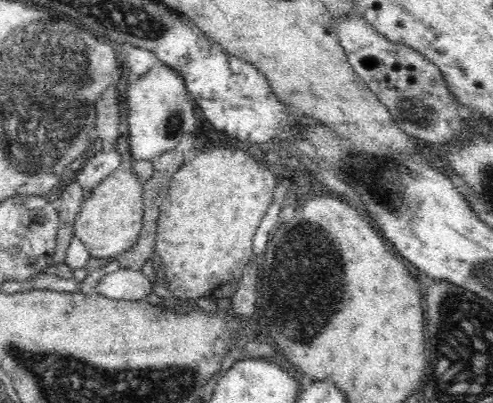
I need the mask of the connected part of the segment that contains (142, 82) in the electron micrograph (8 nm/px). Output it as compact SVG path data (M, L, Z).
M166 64L155 65L147 74L139 76L135 82L130 83L125 96L128 103L129 149L135 162L138 160L152 160L153 157L178 147L182 139L190 137L195 129L194 125L198 122L194 116L196 102L192 95L189 95L187 84L180 73Z

